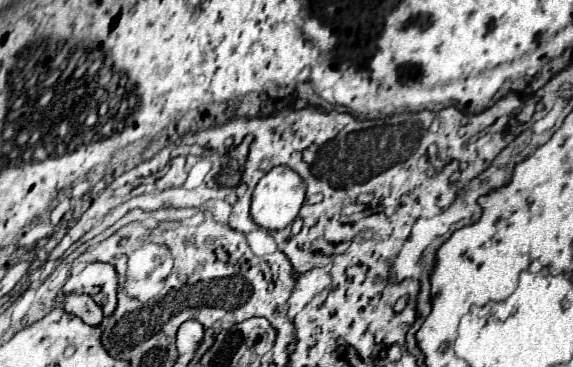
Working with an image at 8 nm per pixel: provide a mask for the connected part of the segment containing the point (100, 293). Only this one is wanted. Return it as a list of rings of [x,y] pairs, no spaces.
[[[93,262],[85,266],[83,272],[73,274],[65,286],[63,292],[67,294],[89,294],[109,316],[115,310],[117,304],[117,272],[111,264]]]

